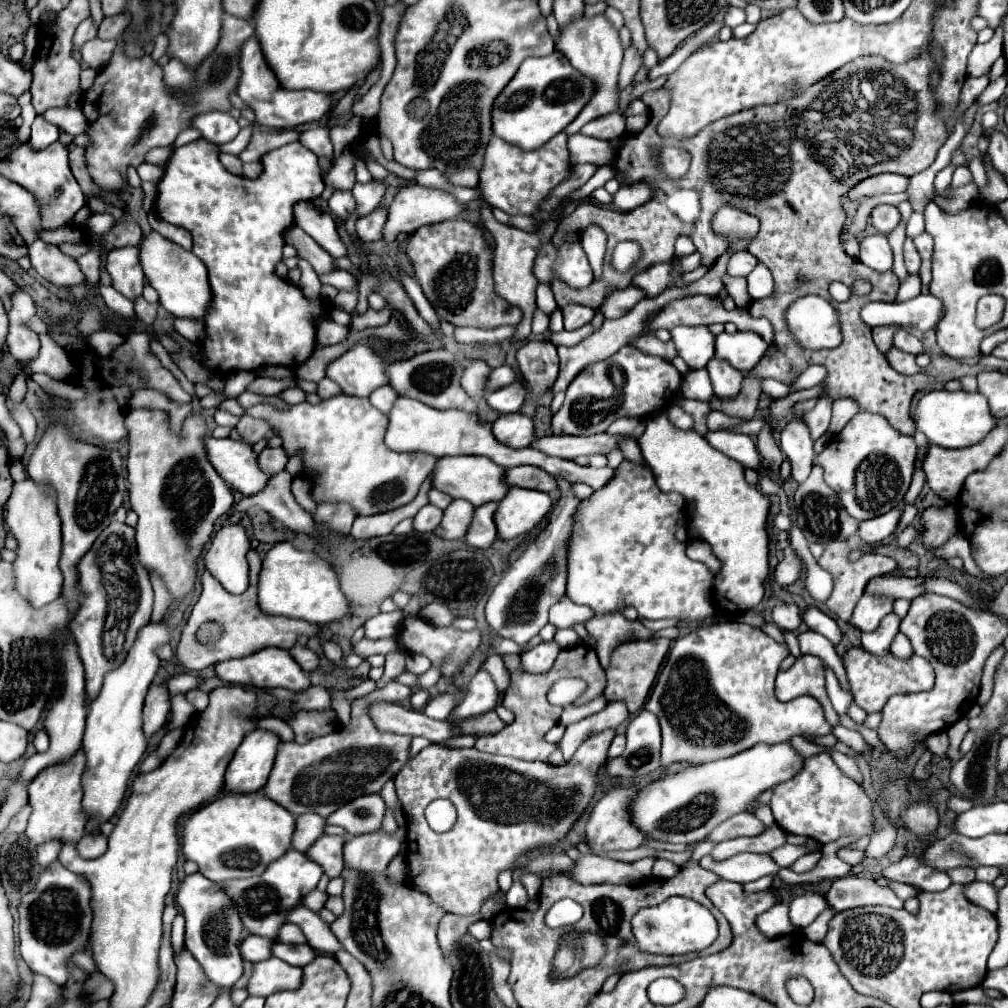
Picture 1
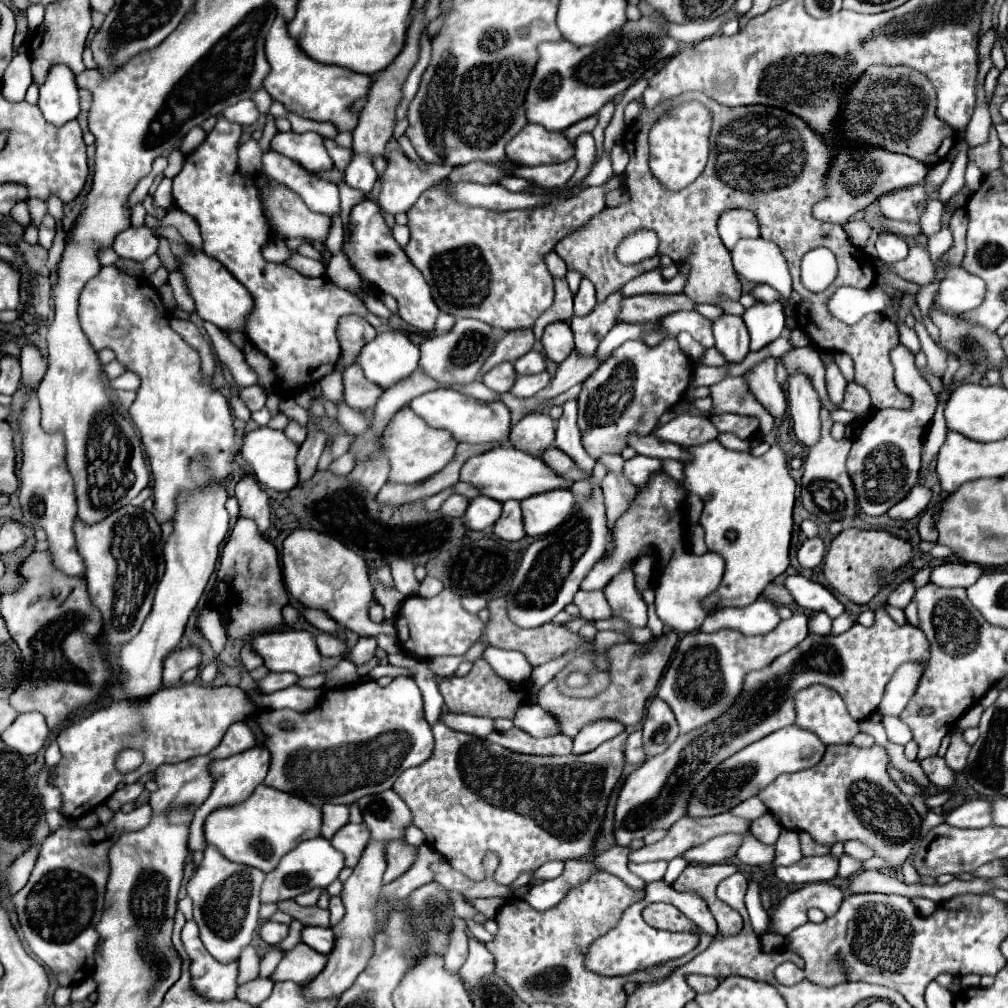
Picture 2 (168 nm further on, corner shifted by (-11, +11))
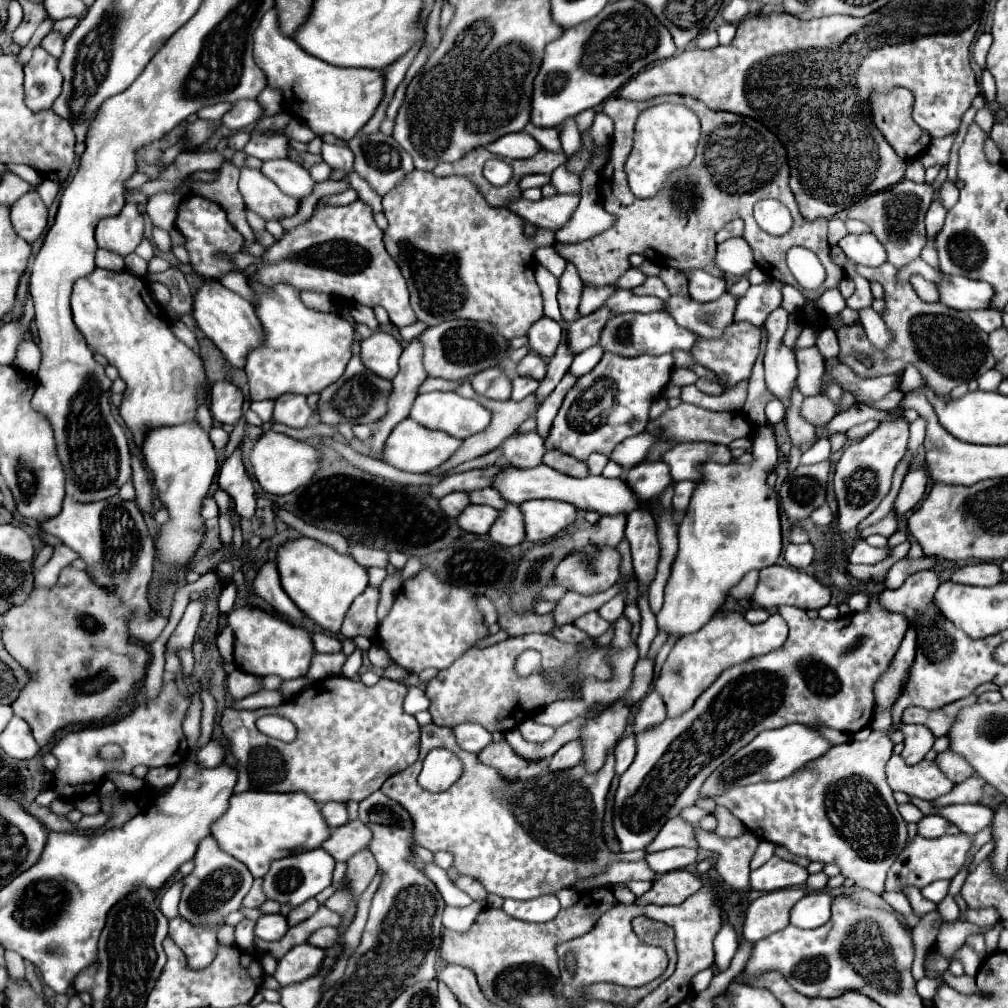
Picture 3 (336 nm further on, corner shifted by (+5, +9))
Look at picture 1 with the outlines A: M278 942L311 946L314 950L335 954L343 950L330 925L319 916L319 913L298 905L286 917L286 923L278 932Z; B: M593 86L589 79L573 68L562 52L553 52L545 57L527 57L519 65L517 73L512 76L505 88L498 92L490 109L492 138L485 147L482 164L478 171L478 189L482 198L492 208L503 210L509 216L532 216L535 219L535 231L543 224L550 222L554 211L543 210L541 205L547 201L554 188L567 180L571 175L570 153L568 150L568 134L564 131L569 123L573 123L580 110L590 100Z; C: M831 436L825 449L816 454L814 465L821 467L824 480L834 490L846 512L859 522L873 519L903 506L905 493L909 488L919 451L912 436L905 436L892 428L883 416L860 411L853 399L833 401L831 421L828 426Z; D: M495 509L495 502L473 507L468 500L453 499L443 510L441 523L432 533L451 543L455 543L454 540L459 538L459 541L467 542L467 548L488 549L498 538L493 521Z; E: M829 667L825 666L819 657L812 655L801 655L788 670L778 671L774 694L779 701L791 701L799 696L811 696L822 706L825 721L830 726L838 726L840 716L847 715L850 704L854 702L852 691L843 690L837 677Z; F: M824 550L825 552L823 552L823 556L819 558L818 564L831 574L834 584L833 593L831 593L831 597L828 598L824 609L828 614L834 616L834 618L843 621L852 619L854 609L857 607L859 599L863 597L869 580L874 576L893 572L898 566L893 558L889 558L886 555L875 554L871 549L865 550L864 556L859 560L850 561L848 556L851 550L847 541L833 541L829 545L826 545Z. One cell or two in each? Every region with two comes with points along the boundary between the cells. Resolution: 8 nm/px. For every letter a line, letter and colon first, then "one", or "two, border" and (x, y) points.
A: two, border (286, 921), (294, 922), (303, 932), (308, 943)
B: two, border (563, 131), (557, 132), (539, 147), (527, 150), (508, 143), (495, 135), (492, 136)
C: two, border (860, 411), (837, 433), (831, 436)
D: two, border (474, 507), (472, 518), (468, 523), (462, 540)
E: two, border (825, 666), (823, 671), (826, 695), (839, 717)
F: one

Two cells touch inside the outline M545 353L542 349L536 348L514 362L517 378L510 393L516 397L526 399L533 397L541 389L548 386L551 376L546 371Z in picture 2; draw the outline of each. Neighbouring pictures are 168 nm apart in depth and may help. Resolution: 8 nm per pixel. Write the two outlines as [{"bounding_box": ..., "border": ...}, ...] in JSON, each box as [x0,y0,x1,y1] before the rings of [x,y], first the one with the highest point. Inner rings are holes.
[{"bounding_box":[514,348,546,376],"border":[[[536,348],[514,362],[514,368],[517,376],[543,373],[546,371],[545,353],[542,349]]]},{"bounding_box":[510,371,551,399],"border":[[[547,371],[538,374],[520,375],[517,376],[515,385],[513,385],[513,389],[510,389],[510,393],[522,399],[533,397],[541,389],[545,389],[550,381],[551,376]]]}]

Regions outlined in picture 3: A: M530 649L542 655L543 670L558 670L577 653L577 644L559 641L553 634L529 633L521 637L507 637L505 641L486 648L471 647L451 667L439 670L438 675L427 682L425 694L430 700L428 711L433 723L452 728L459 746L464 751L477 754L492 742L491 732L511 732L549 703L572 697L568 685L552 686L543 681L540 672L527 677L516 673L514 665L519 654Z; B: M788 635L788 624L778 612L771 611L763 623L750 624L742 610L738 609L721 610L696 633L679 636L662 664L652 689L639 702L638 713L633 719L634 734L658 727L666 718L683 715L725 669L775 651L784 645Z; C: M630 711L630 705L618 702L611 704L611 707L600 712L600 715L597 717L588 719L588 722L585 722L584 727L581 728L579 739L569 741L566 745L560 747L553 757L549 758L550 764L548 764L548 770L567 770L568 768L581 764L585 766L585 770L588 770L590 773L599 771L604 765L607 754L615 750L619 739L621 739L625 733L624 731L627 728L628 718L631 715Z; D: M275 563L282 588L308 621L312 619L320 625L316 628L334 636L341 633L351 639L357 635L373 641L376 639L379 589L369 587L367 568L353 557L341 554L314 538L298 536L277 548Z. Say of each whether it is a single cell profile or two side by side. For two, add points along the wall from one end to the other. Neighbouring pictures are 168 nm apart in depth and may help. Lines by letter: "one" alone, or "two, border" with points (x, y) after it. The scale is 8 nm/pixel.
A: two, border (450, 727), (460, 722), (471, 721), (479, 723), (490, 732)
B: two, border (651, 689), (661, 697), (667, 717)
C: two, border (579, 737), (583, 747), (581, 763)
D: two, border (368, 587), (347, 609), (340, 628), (341, 632)

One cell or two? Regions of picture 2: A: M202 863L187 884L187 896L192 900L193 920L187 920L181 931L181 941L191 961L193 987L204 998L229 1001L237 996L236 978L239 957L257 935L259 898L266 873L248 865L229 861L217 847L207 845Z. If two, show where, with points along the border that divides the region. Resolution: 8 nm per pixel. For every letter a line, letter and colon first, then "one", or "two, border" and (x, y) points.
A: two, border (192, 920), (198, 927), (201, 943), (217, 960), (222, 962), (238, 960)

